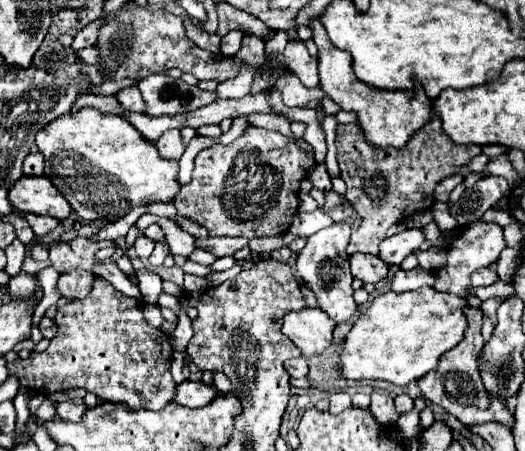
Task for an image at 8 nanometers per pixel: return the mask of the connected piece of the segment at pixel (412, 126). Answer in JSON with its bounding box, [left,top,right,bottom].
[310,20,432,148]

